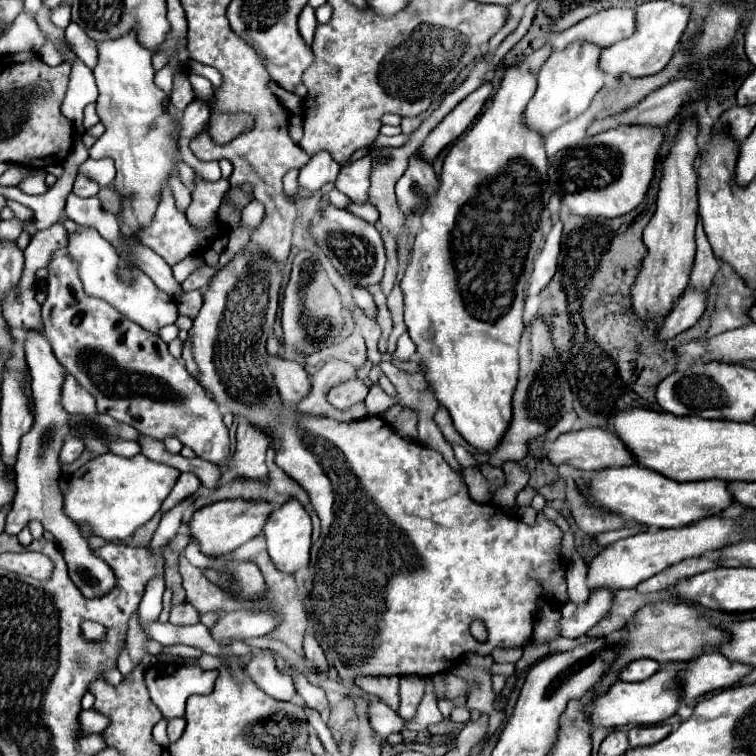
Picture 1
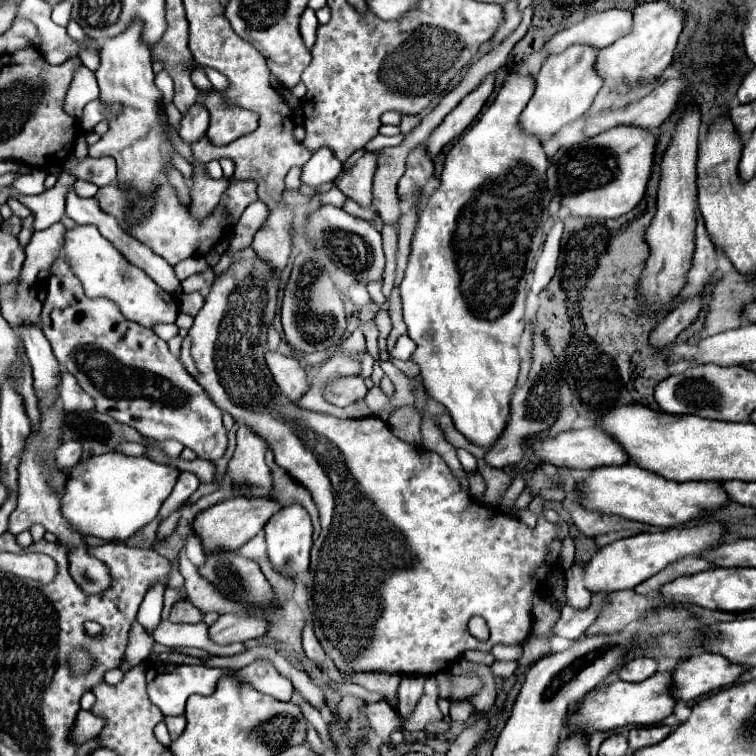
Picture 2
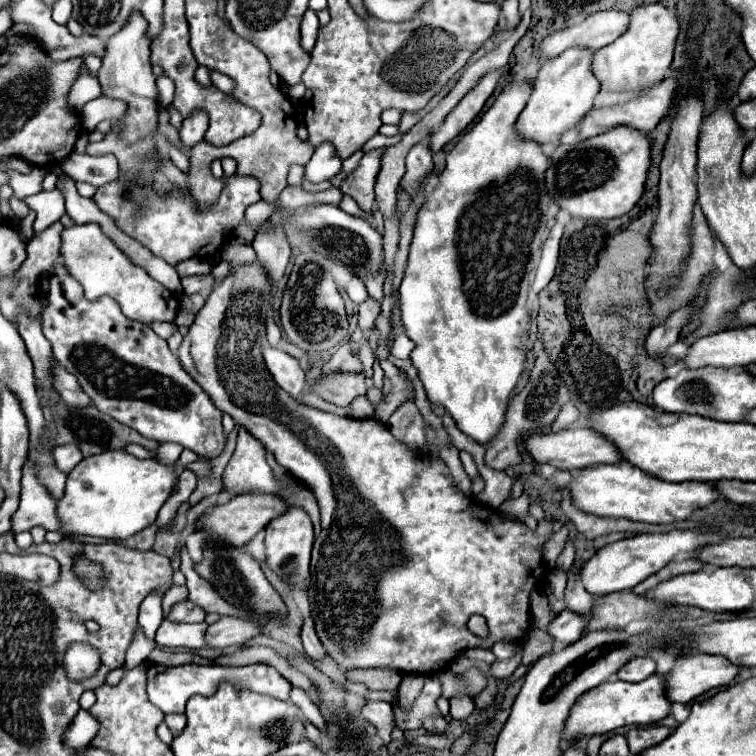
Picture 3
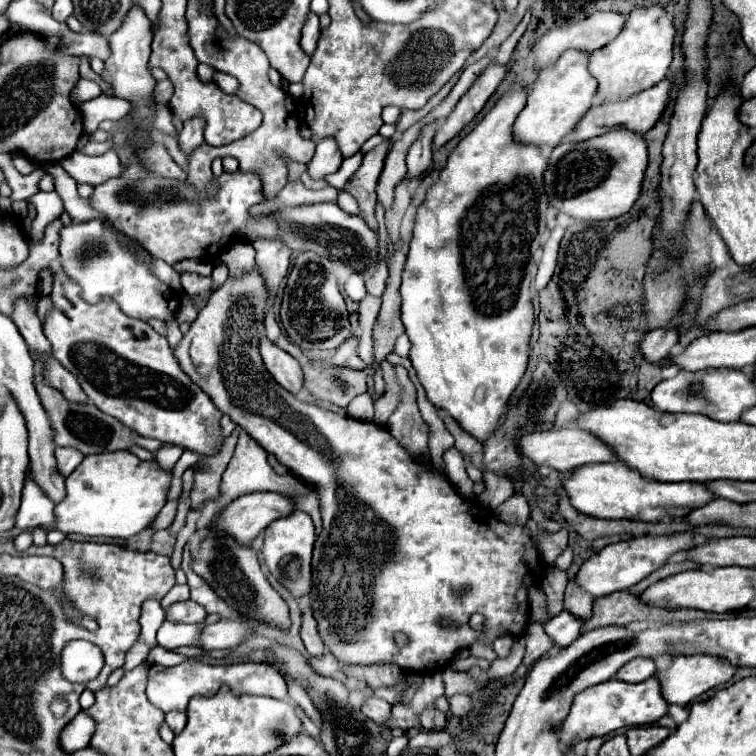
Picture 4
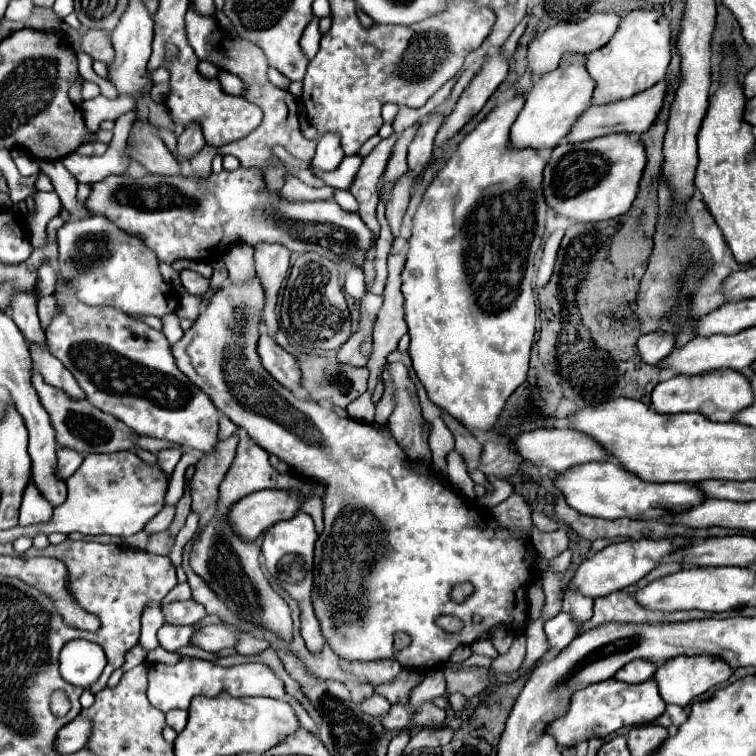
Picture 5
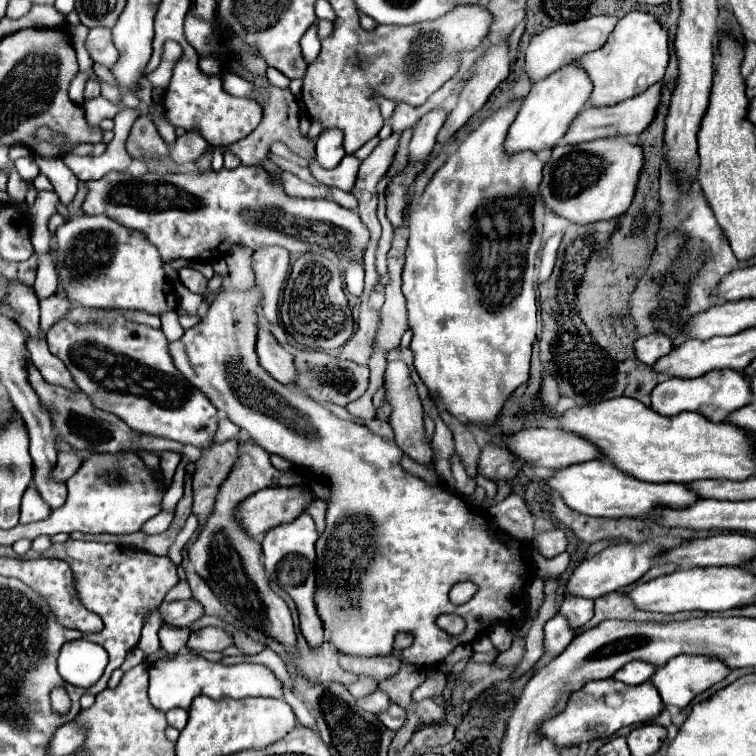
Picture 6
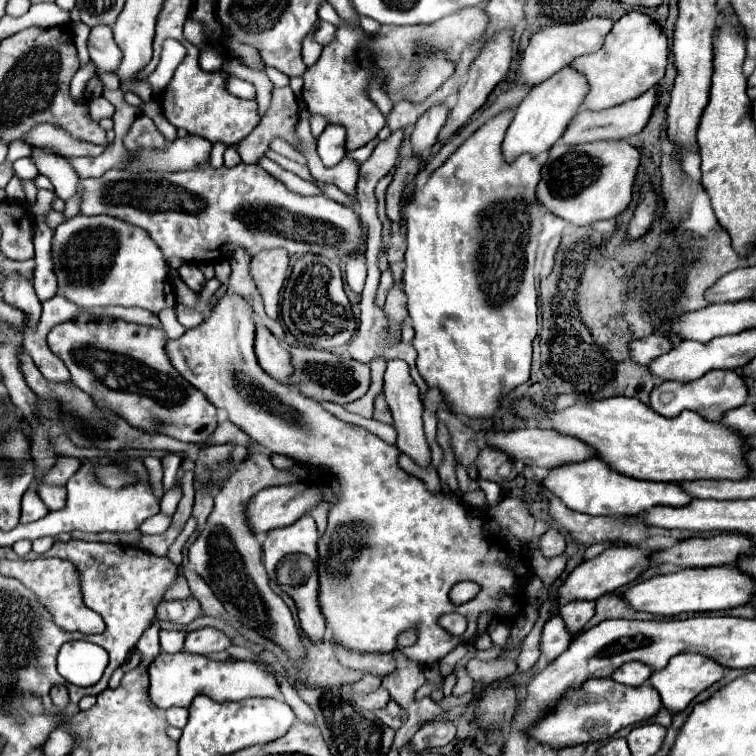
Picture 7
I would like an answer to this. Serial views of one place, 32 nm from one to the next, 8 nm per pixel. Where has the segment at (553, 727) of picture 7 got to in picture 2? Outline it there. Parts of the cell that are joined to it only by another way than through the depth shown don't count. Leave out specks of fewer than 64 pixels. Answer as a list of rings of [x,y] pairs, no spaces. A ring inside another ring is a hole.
[[[656,672],[648,680],[642,682],[624,682],[624,680],[612,680],[610,684],[602,684],[592,690],[582,702],[576,714],[570,718],[570,726],[582,726],[586,732],[594,730],[614,730],[620,726],[652,726],[660,724],[664,718],[668,718],[674,712],[676,698],[672,694],[672,672]]]

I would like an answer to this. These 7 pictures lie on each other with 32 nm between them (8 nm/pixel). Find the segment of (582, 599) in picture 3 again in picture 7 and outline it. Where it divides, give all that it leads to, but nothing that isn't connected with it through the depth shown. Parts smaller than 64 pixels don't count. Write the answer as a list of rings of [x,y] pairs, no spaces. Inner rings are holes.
[[[588,600],[566,602],[560,608],[560,616],[564,618],[566,628],[572,634],[578,634],[578,630],[582,630],[586,626],[586,622],[594,616],[594,602],[588,602]]]

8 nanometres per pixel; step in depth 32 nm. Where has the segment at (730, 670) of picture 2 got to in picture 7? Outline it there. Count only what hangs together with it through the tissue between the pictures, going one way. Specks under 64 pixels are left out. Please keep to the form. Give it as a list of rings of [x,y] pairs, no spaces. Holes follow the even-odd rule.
[[[680,654],[680,656],[674,656],[666,668],[662,670],[656,670],[652,676],[650,676],[650,684],[658,690],[660,698],[662,698],[662,704],[664,708],[668,710],[684,710],[702,690],[710,688],[712,684],[716,684],[718,680],[722,680],[726,674],[726,668],[722,664],[718,664],[716,660],[712,658],[706,658],[706,656],[700,656],[700,654]]]

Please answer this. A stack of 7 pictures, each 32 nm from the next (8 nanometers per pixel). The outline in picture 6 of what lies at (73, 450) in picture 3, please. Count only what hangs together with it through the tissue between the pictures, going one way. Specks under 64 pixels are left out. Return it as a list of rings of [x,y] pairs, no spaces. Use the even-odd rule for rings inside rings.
[[[58,452],[58,464],[52,470],[52,478],[64,482],[80,468],[80,464],[82,464],[82,458],[78,454],[74,454],[74,452]]]

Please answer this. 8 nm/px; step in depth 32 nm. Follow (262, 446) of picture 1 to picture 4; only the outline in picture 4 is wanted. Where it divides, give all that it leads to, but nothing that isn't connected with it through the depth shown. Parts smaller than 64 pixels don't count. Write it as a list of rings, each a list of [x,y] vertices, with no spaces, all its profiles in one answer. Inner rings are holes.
[[[242,430],[238,444],[236,444],[236,452],[222,476],[220,492],[222,492],[224,500],[234,500],[234,498],[238,498],[242,494],[250,494],[250,492],[300,492],[300,484],[304,484],[304,482],[300,482],[292,474],[278,476],[266,462],[266,450]]]

